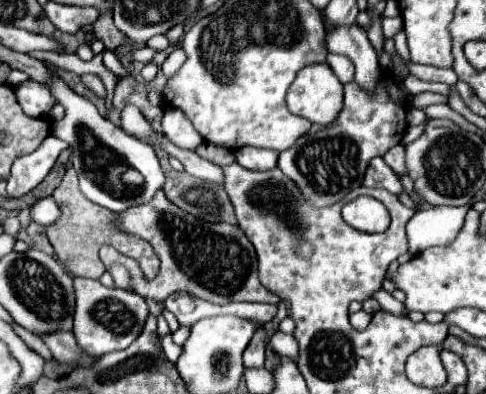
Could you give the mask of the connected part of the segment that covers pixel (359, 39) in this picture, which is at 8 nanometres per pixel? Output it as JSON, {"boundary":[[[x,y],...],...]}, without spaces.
{"boundary":[[[357,24],[325,26],[325,46],[329,54],[347,56],[355,64],[355,82],[365,90],[373,90],[379,80],[377,54],[367,40],[367,32]]]}

